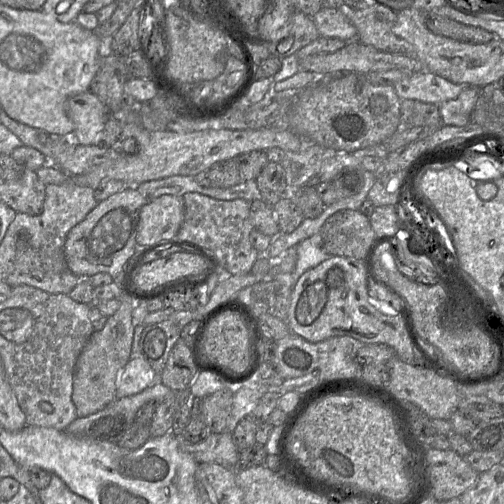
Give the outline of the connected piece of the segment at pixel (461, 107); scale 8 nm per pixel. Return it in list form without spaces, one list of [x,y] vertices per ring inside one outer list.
[[[465,86],[459,96],[438,105],[444,125],[465,126],[479,97],[479,88]]]

